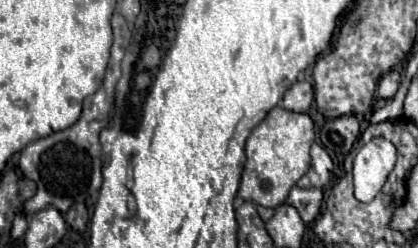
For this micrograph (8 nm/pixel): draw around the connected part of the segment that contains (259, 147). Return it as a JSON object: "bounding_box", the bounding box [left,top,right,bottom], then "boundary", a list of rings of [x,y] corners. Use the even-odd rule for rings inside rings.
{"bounding_box":[239,105,315,207],"boundary":[[[279,105],[269,111],[269,115],[257,125],[245,145],[247,163],[243,169],[239,197],[263,205],[263,207],[279,207],[287,201],[291,187],[307,173],[309,169],[309,147],[315,139],[313,121],[307,113],[289,113]]]}

